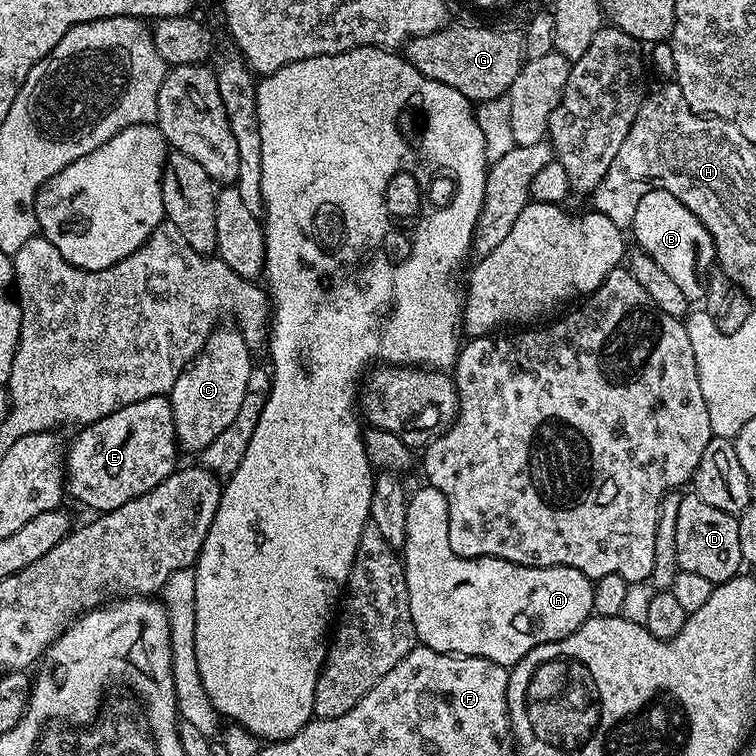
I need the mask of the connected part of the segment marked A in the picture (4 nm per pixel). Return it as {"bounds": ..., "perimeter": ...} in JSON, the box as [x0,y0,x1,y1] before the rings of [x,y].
{"bounds":[402,486,594,666],"perimeter":[[[423,486],[408,497],[408,509],[406,510],[406,542],[402,549],[402,559],[404,561],[404,573],[406,574],[406,586],[410,594],[410,618],[414,618],[414,630],[416,639],[423,647],[439,652],[450,652],[453,656],[477,656],[486,658],[490,662],[498,662],[505,666],[511,666],[521,660],[530,650],[534,650],[539,644],[554,642],[574,634],[578,626],[582,626],[593,615],[594,590],[593,581],[588,579],[586,574],[582,574],[573,568],[566,566],[550,566],[549,568],[531,568],[515,564],[509,560],[499,560],[493,556],[479,556],[475,560],[465,560],[458,554],[450,550],[450,534],[448,533],[448,505],[444,503],[444,496],[439,490],[431,486]]]}

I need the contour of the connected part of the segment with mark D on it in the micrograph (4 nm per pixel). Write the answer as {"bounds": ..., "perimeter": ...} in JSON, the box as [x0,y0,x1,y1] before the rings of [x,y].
{"bounds":[674,494,744,586],"perimeter":[[[695,494],[681,495],[674,543],[681,572],[710,578],[713,586],[732,580],[744,564],[742,546],[738,542],[737,517],[726,510],[718,510],[718,506],[709,506]]]}

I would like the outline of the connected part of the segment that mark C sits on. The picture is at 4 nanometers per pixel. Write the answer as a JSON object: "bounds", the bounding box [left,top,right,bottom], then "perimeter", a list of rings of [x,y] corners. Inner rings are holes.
{"bounds":[170,326,254,454],"perimeter":[[[217,326],[208,335],[208,341],[204,343],[199,354],[192,359],[191,364],[184,369],[184,373],[174,382],[170,399],[172,402],[172,413],[174,414],[174,430],[176,431],[176,442],[181,449],[184,448],[193,454],[199,454],[204,448],[213,442],[222,431],[234,421],[238,410],[241,409],[242,400],[246,395],[246,385],[249,383],[250,372],[254,367],[254,361],[250,353],[250,346],[244,340],[244,335],[235,326]]]}

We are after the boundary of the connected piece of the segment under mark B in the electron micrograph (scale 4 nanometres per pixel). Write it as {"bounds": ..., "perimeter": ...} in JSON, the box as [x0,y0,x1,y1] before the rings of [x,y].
{"bounds":[630,188,717,302],"perimeter":[[[661,188],[642,194],[638,210],[634,210],[630,236],[637,240],[639,251],[645,252],[662,271],[669,276],[689,302],[704,299],[708,287],[708,277],[717,263],[716,244],[712,235],[706,230],[703,219],[687,204],[678,202],[674,194]]]}

